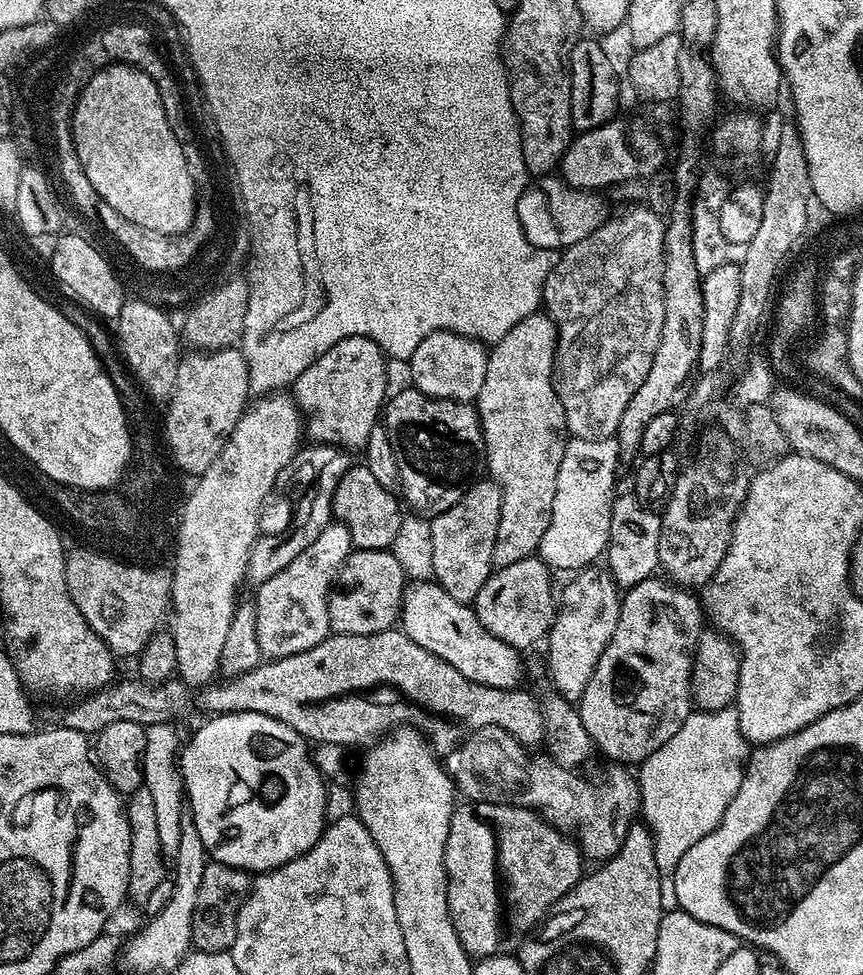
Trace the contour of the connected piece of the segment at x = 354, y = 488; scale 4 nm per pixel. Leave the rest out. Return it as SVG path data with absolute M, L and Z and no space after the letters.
M353 466L348 469L346 474L342 474L342 482L338 482L336 493L332 496L330 505L331 511L336 511L335 519L346 526L346 530L350 530L350 538L352 539L353 549L365 548L366 550L374 550L375 548L391 549L395 535L398 534L398 528L402 519L402 504L399 499L396 500L395 495L388 491L385 486L370 474L370 470L364 466Z

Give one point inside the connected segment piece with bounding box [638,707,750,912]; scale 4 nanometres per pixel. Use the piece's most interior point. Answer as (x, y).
(685, 786)

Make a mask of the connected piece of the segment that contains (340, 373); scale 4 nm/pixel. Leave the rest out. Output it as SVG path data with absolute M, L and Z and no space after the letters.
M355 336L342 338L338 346L330 346L326 354L306 366L295 382L294 399L306 421L307 439L345 450L363 449L390 392L387 363L384 351L373 340Z

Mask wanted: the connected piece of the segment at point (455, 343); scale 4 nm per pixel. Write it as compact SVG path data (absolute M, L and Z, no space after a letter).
M453 332L430 334L418 342L418 350L414 350L412 357L406 361L406 368L412 371L411 387L430 398L474 402L486 378L488 353L489 349L485 345L469 336Z

